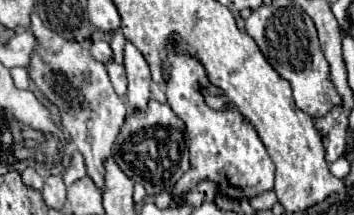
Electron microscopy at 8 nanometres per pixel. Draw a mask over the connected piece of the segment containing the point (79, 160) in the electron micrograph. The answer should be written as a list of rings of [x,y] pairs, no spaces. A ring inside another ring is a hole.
[[[73,152],[71,166],[69,166],[69,170],[63,174],[65,186],[71,186],[75,180],[79,180],[79,178],[85,178],[85,176],[87,176],[87,170],[85,170],[85,162],[83,162],[83,154],[79,154],[79,152]]]

